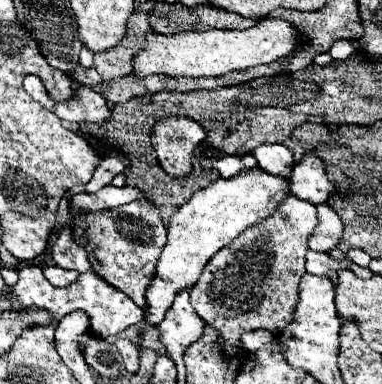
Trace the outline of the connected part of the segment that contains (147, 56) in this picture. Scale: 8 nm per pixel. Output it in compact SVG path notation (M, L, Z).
M263 18L247 30L207 30L207 32L179 32L171 36L147 34L145 46L131 58L131 76L147 78L151 74L163 76L223 76L233 70L245 70L257 64L267 64L277 58L291 56L301 44L301 34L285 20Z

